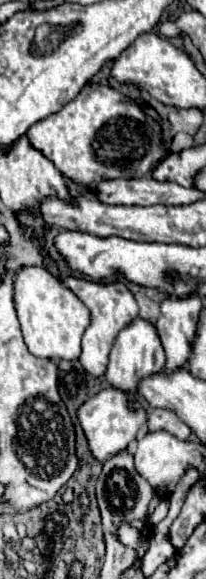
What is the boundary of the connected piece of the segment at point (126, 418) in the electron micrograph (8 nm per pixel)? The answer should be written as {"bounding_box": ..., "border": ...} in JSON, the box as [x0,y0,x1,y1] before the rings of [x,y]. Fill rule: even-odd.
{"bounding_box":[76,387,146,463],"border":[[[108,387],[104,391],[100,391],[98,395],[90,397],[86,403],[82,403],[76,411],[78,415],[78,421],[80,421],[80,427],[86,435],[86,441],[88,441],[88,449],[92,453],[92,457],[98,461],[98,463],[104,463],[108,461],[112,455],[116,455],[118,451],[126,449],[128,443],[132,439],[136,439],[136,433],[138,429],[146,423],[146,409],[144,409],[144,403],[140,399],[136,399],[136,407],[134,411],[128,407],[128,401],[130,401],[130,395],[120,391],[120,389],[114,389],[114,387]]]}

